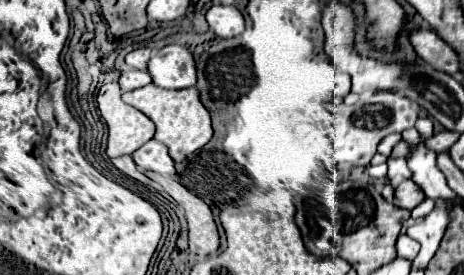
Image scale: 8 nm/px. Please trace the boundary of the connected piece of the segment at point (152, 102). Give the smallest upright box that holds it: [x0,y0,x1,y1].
[122,84,212,162]

